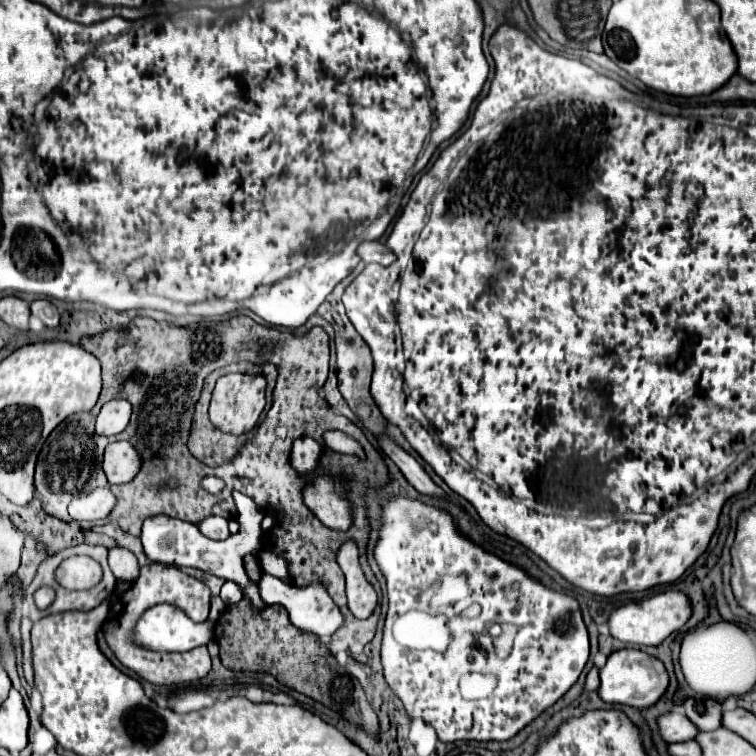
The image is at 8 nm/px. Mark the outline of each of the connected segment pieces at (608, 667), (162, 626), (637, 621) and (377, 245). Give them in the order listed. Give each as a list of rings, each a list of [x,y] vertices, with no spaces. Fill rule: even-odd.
[[[620,649],[620,651],[614,651],[608,657],[606,665],[600,669],[600,681],[602,683],[598,693],[606,703],[622,703],[636,709],[646,709],[664,695],[670,677],[660,659],[640,649]]]
[[[156,605],[152,609],[148,609],[142,619],[136,625],[136,633],[134,639],[138,645],[152,649],[152,651],[190,651],[194,647],[206,645],[210,639],[214,637],[214,623],[210,619],[202,621],[202,623],[194,623],[192,619],[188,619],[180,609],[172,607],[172,605]]]
[[[666,591],[666,593],[658,593],[650,599],[626,603],[624,607],[612,611],[612,615],[608,619],[608,627],[610,627],[610,635],[624,643],[660,645],[670,633],[682,629],[684,623],[690,619],[690,615],[692,615],[690,599],[682,591]]]
[[[364,241],[358,247],[358,255],[362,257],[364,263],[380,263],[380,265],[390,265],[396,261],[396,255],[380,241]]]

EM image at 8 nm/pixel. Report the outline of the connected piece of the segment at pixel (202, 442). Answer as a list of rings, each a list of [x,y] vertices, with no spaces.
[[[214,373],[204,379],[202,395],[194,407],[194,419],[192,419],[192,429],[188,437],[188,449],[190,453],[200,459],[202,463],[208,463],[212,467],[218,467],[232,459],[246,443],[246,437],[236,437],[226,435],[220,429],[212,427],[208,419],[208,401],[210,393],[214,387]]]

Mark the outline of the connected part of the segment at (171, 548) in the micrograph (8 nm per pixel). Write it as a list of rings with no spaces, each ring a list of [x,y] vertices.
[[[234,493],[234,503],[238,509],[236,521],[240,523],[240,531],[236,535],[230,535],[224,541],[214,541],[208,539],[204,535],[200,535],[198,527],[182,521],[182,519],[172,519],[168,515],[154,515],[154,517],[146,517],[142,521],[142,545],[144,545],[144,553],[148,555],[148,559],[156,561],[156,563],[164,563],[164,565],[176,565],[176,567],[196,567],[202,569],[206,573],[212,573],[216,577],[234,581],[242,587],[242,591],[252,599],[252,605],[262,609],[266,603],[260,599],[258,593],[258,585],[250,583],[244,565],[242,565],[242,557],[246,553],[256,553],[262,547],[262,519],[264,519],[264,509],[260,509],[248,495],[244,493]]]

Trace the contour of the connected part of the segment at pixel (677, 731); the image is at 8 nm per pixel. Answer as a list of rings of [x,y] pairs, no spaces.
[[[666,713],[658,719],[658,725],[666,743],[690,741],[698,735],[696,725],[682,713]]]

